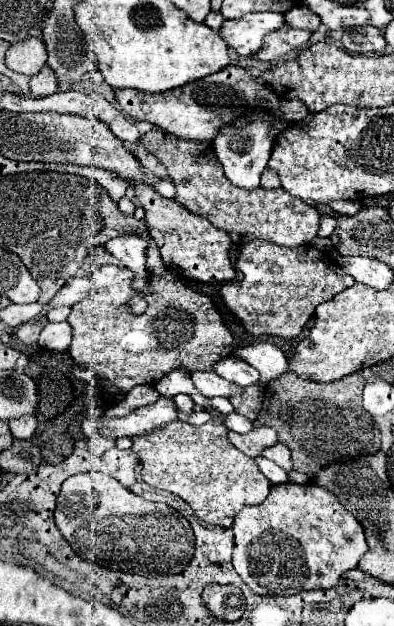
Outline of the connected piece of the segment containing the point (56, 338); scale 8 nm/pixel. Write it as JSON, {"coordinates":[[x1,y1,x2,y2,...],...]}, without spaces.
{"coordinates":[[56,322,56,324,46,324,44,330,40,332,40,340,38,344,48,348,48,350,58,350,58,352,66,352,70,346,70,336,72,336,72,328,68,322]]}

